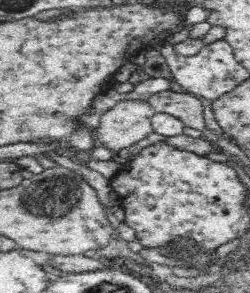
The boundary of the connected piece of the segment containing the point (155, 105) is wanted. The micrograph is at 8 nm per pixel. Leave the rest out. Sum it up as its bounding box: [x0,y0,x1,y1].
[146,90,218,144]

